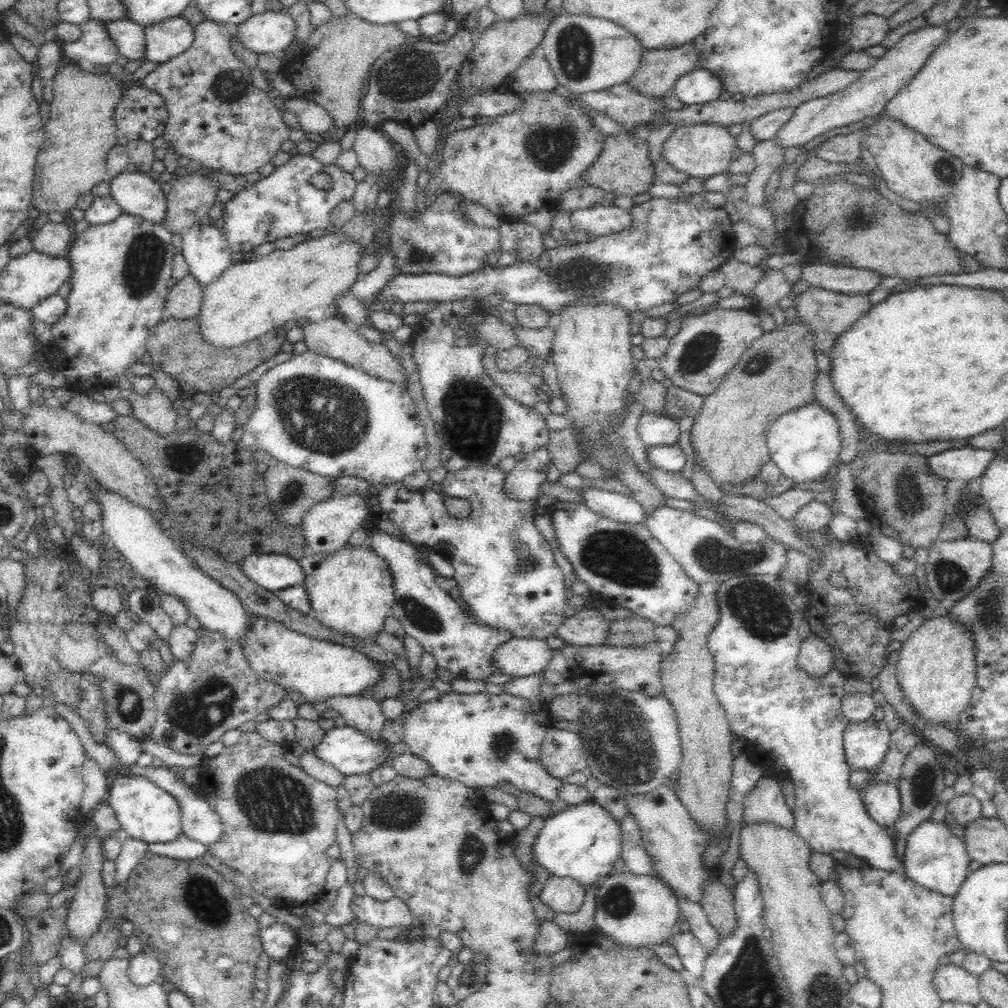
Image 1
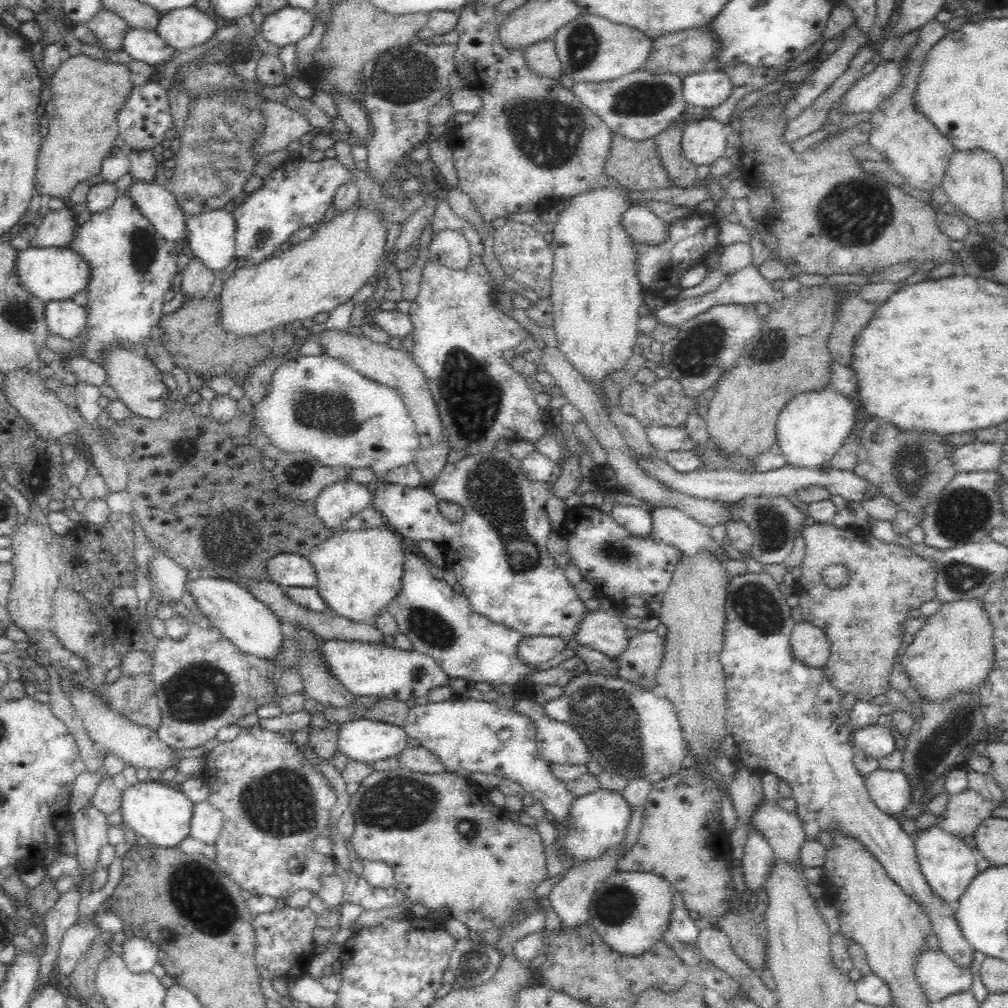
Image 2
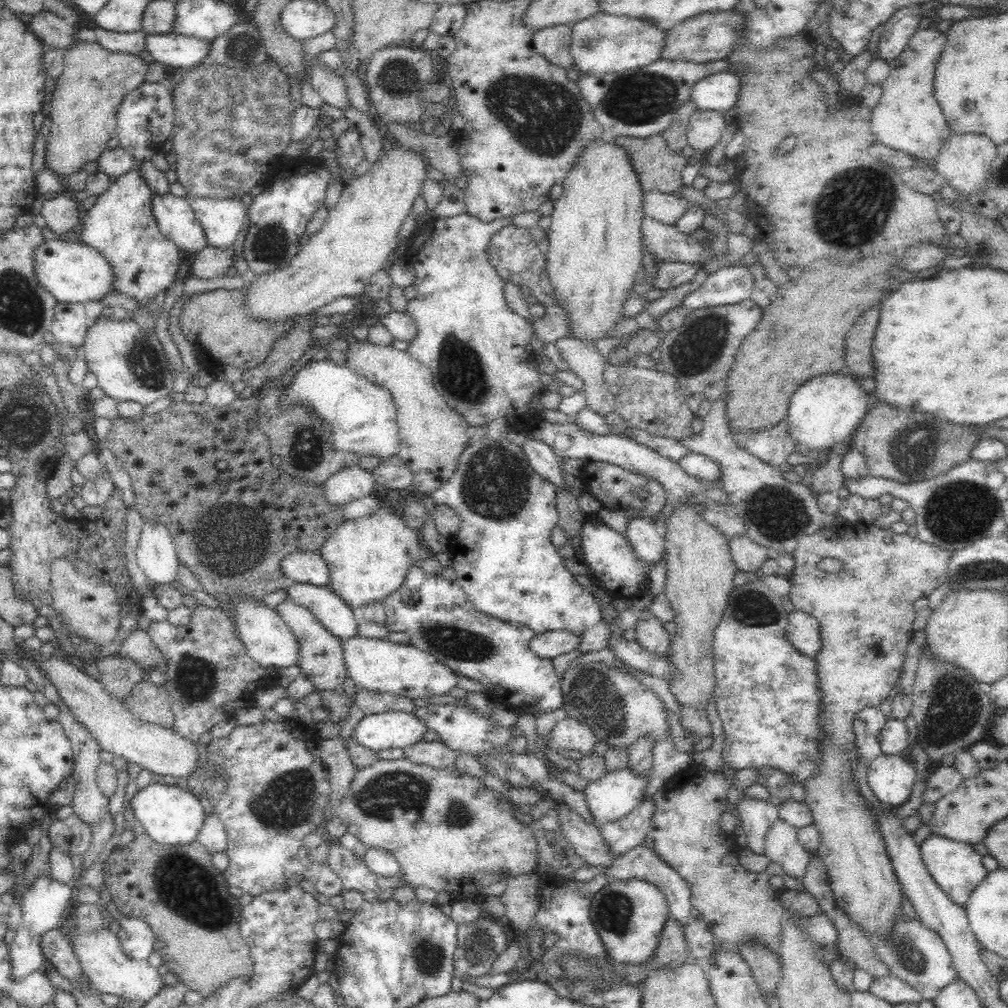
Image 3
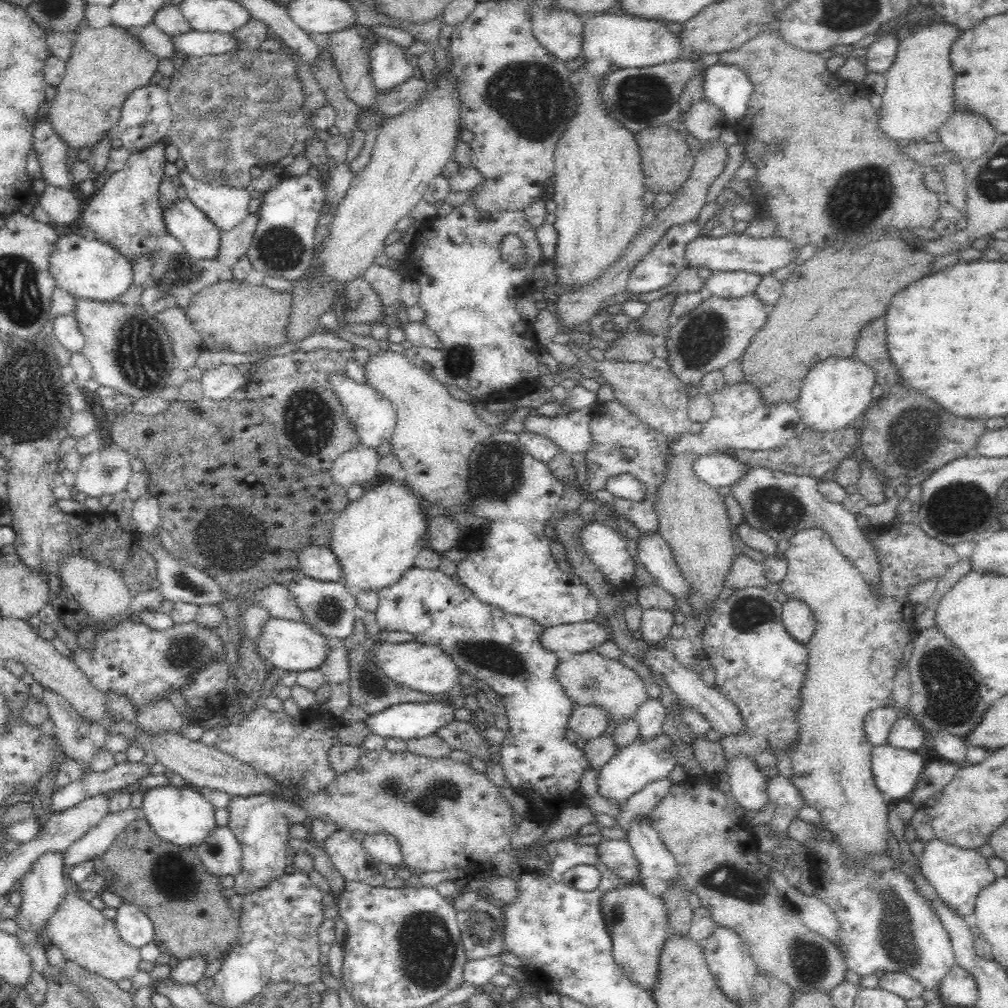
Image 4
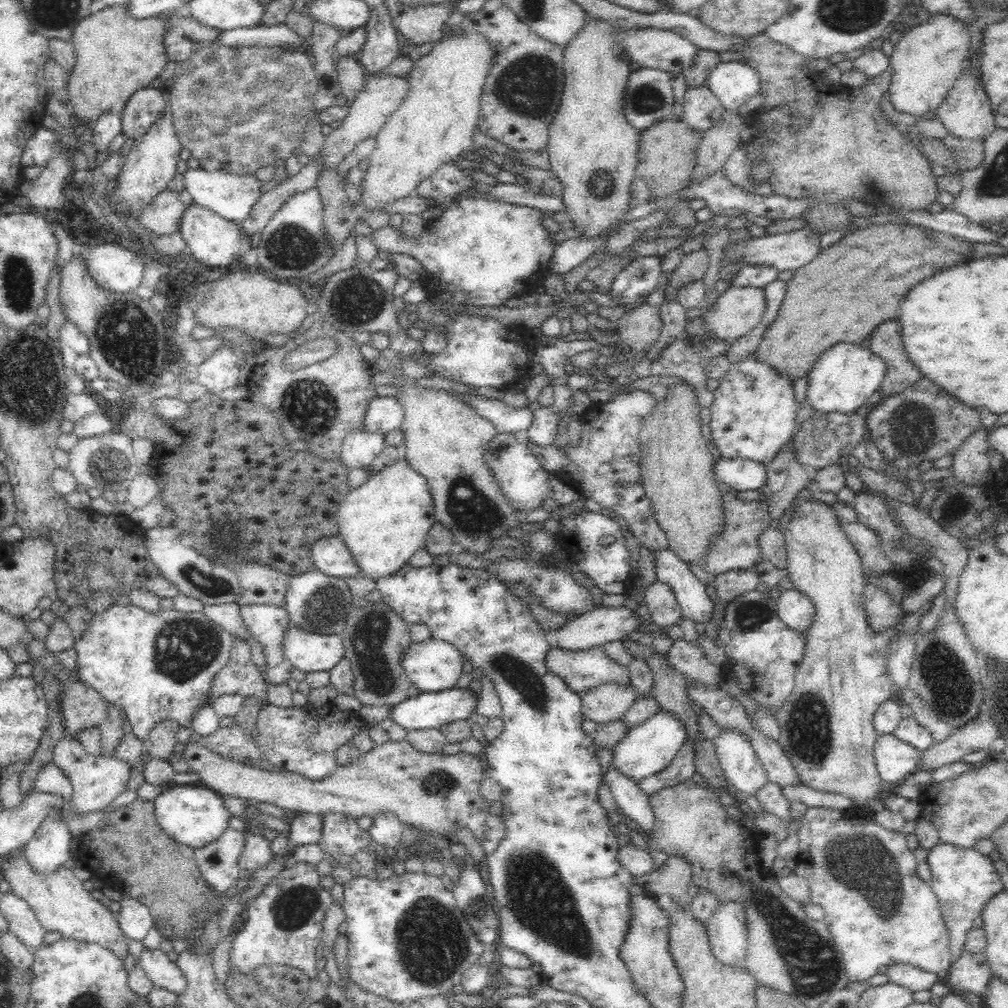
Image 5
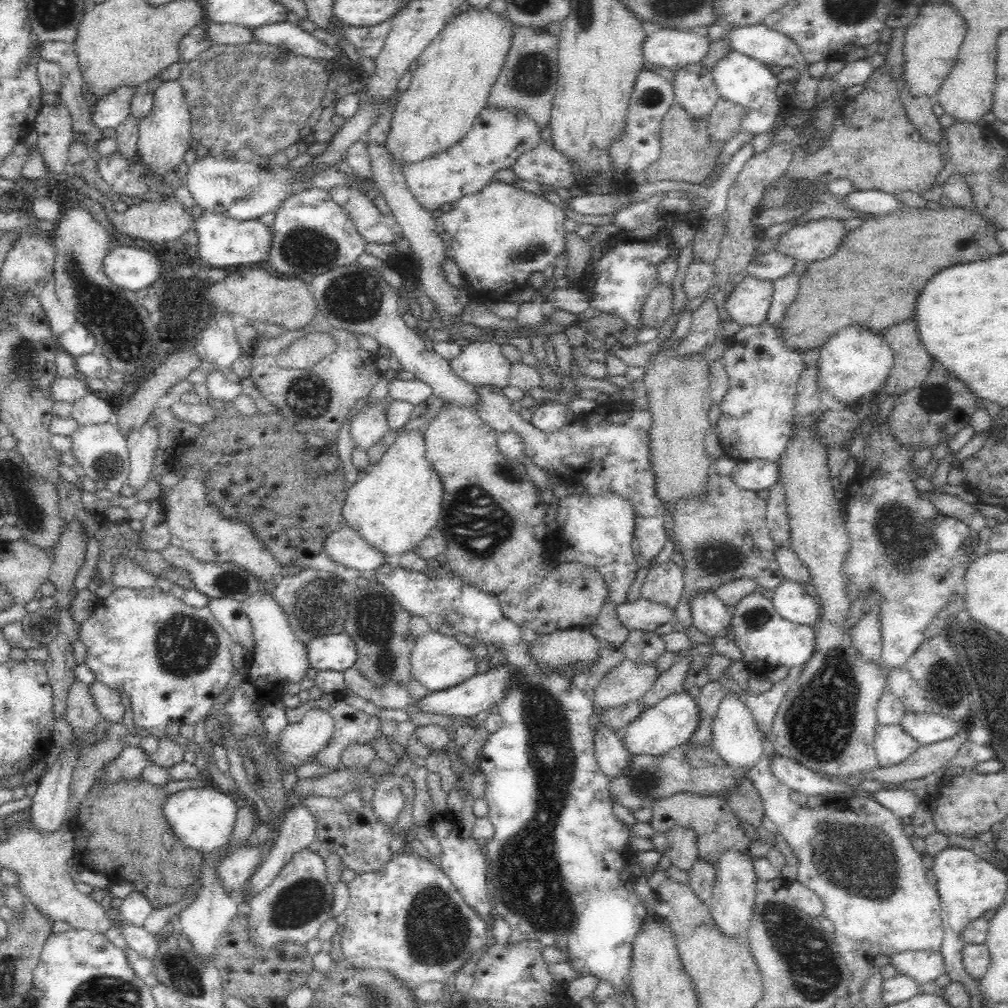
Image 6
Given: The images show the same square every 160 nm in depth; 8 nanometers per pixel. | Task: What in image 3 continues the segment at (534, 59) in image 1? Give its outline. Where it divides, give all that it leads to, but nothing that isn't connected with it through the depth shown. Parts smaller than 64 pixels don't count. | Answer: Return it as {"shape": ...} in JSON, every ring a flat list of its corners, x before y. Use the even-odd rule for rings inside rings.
{"shape":[[572,24,556,25,534,31,532,46,536,54,566,69,572,65,572,55,569,51,570,32,572,32]]}

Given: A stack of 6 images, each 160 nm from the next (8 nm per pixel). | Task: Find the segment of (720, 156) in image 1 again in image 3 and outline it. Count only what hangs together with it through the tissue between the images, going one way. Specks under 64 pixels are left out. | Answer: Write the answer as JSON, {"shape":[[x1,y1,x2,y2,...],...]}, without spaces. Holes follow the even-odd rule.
{"shape":[[696,111,687,124,687,146,698,153,710,151,720,143,726,125,719,111]]}

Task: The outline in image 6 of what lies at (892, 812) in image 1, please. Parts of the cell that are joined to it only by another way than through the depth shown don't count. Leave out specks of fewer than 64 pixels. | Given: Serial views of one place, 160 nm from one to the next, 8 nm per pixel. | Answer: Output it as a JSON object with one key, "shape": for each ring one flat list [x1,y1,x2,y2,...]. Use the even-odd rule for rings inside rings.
{"shape":[[899,724,879,725,874,742,877,761,882,768,903,763,919,747]]}

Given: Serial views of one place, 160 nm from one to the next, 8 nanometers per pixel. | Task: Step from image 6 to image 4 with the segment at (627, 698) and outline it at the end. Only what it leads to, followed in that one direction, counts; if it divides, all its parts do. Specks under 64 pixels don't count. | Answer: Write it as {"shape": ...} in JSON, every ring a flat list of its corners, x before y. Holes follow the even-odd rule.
{"shape":[[575,705,566,725,576,732,579,738,589,741,604,734,607,724,606,711,592,705]]}

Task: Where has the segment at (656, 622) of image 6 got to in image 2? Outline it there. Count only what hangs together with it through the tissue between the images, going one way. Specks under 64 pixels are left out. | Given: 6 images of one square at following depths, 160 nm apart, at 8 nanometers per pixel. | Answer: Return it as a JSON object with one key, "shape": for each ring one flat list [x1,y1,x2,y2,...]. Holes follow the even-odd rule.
{"shape":[[557,636,523,637,516,646,516,655,526,665,540,665,566,648,564,639]]}

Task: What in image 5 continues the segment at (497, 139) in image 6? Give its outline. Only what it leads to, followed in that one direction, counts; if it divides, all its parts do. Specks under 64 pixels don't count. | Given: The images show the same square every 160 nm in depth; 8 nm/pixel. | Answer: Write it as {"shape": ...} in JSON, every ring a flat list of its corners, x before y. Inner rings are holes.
{"shape":[[456,157,453,161,443,164,426,180,423,180,415,190,415,194,431,198,435,202,451,203,452,198,472,186,472,172,478,170,474,163]]}

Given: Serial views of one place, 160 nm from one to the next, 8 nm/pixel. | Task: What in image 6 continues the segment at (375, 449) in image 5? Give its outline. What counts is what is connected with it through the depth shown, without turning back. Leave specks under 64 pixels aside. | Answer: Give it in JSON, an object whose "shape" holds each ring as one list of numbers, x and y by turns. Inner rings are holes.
{"shape":[[388,397,384,402,380,402,376,408,361,410,360,414,353,418,349,431,354,447,367,451,391,431,385,419,385,409,389,400,392,398]]}

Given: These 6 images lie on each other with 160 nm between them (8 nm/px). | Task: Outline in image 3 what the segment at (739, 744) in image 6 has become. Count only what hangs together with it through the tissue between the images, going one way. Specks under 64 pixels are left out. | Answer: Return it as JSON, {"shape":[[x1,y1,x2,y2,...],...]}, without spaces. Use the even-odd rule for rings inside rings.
{"shape":[[742,795,738,803,742,827,746,834,747,848,756,855,765,855,766,832,768,828,779,818,778,807,768,800,756,800]]}

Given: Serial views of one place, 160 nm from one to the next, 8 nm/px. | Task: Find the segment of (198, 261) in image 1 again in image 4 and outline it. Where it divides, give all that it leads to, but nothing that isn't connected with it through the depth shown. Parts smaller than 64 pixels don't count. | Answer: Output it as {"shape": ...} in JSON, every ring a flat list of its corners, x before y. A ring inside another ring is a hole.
{"shape":[[179,170,178,175,181,178,181,184,187,190,187,197,220,229,220,232,231,231,249,215,248,202,255,195,250,188,212,186,192,178,192,175,185,170]]}

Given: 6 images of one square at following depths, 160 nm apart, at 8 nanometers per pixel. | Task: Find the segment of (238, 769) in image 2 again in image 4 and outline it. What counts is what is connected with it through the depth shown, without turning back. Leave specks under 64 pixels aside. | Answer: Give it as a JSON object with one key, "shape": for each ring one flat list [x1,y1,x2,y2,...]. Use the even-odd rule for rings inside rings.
{"shape":[[263,705,239,724,229,723,218,735,215,747,241,763,254,767,276,781,276,792,250,796,231,796,226,806,228,827,241,849,241,870,236,875,234,891,246,895,267,886,296,864,296,852,289,847,289,825,308,826,310,815,299,802,326,790,335,774,328,762,328,750,338,741,336,728,342,718,323,716,318,709,300,711,290,716,283,710,272,712]]}

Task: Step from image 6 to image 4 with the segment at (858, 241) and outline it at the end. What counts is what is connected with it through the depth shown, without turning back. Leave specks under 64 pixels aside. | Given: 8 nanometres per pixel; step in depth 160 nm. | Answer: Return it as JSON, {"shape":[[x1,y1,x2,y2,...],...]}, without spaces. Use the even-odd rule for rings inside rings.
{"shape":[[899,235,882,236,880,240,874,240,874,242,870,242,870,244,864,244,862,248,848,248,848,246,844,246,844,248,837,249,828,248,828,246,826,246,817,250,811,258,797,267,793,267,792,274,782,282,780,298,778,298,772,308,769,309,768,318,766,318,764,326,762,326,762,328,752,336,750,345,746,348,746,351,741,357,741,368,743,373,742,382,745,384,752,384,753,388,755,388,755,390,757,390,761,395,760,397,763,398,763,404,767,404,767,406,768,404,771,406,774,406,774,404,795,404,799,393,801,392,801,385,804,383,805,377,812,369,812,366,828,358,852,358,860,330,862,330,870,320,874,320,874,318,882,317,882,314,886,314,886,308,888,308,888,304,890,304,890,298,892,298,896,292,900,292,904,286,912,284,914,280,926,276,928,270,930,270,930,265,932,264,933,259,934,258,932,258,930,253,908,246,906,241,904,241,904,239]]}

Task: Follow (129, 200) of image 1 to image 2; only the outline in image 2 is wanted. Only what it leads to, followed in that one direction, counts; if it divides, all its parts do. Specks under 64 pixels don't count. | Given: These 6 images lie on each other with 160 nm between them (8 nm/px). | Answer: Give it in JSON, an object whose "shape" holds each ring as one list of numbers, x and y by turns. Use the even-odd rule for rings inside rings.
{"shape":[[135,179,127,189,126,195,132,203,166,240,178,242,186,239,186,216,170,189,154,181]]}

